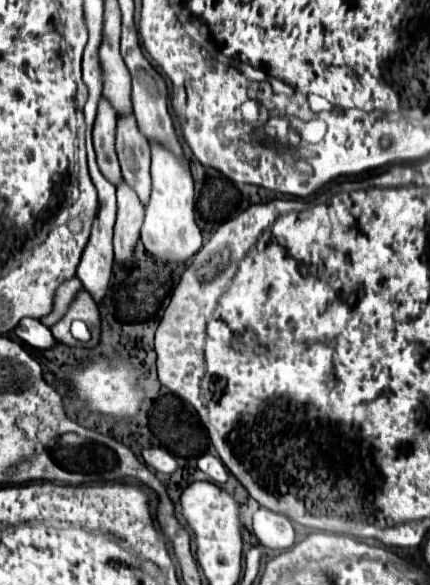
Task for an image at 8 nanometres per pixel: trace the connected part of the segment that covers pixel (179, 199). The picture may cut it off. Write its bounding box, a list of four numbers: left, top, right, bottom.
[141,139,201,263]

